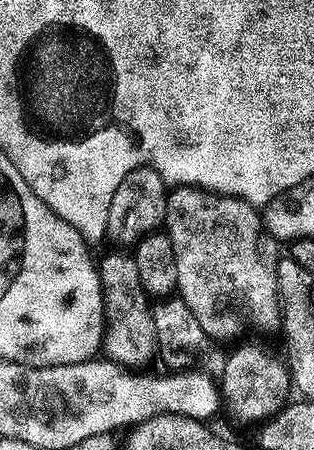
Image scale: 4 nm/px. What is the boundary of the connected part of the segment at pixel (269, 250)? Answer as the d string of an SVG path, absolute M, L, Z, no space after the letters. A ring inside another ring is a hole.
M174 187L166 196L166 217L164 220L164 234L172 241L172 253L176 253L177 294L186 302L188 309L192 309L192 317L200 321L200 329L210 335L211 340L238 339L241 335L266 335L269 331L277 332L282 325L282 313L278 302L278 286L276 285L276 269L280 258L279 240L266 234L262 226L262 216L259 208L237 199L231 195L216 195L212 191L203 191L201 187Z

